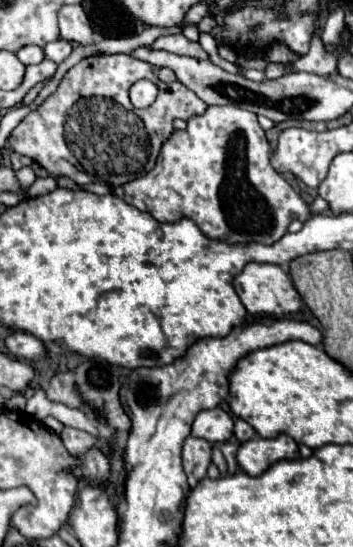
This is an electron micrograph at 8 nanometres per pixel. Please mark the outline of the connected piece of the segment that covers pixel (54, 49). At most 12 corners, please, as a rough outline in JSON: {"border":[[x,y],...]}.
{"border":[[67,40],[49,42],[45,56],[61,64],[73,46]]}

